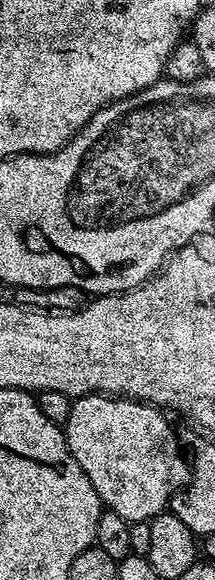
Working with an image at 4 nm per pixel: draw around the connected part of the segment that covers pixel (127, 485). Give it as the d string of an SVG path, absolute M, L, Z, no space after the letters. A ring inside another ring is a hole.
M83 395L73 399L71 417L63 424L65 443L71 457L79 461L79 469L87 473L87 481L95 489L108 510L119 513L130 525L144 523L162 514L169 506L169 498L187 479L187 463L181 460L177 435L165 420L166 412L152 403L112 395Z

